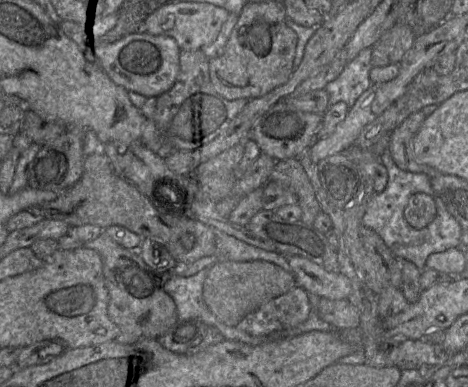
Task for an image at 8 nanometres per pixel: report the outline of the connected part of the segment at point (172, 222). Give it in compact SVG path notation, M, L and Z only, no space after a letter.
M104 152L86 156L81 178L41 209L44 218L64 221L70 227L96 225L105 230L112 225L122 226L165 247L179 267L217 254L215 229L186 216L161 213L135 185L114 172Z

